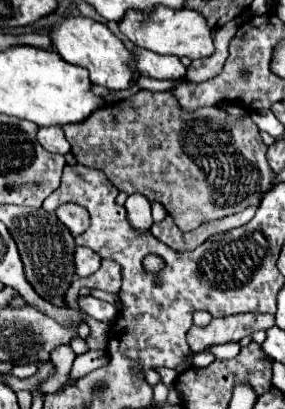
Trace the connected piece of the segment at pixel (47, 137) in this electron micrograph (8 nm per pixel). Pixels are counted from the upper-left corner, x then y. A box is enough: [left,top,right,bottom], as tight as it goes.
[36,126,70,154]

